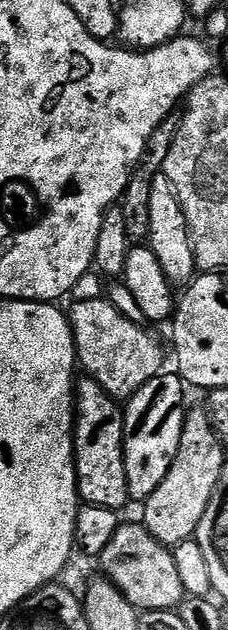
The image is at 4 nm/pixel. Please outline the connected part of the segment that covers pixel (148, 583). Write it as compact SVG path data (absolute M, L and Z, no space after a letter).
M141 523L119 524L116 535L112 535L108 547L104 547L100 564L106 572L103 573L105 580L111 581L126 596L128 603L132 603L140 611L174 611L188 596L184 591L184 582L176 572L173 552L167 546L161 545Z

